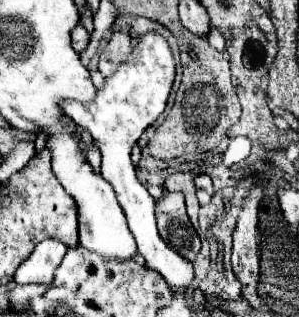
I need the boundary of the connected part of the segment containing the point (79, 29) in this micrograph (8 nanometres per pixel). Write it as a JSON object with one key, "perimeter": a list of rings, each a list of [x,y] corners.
{"perimeter":[[[79,23],[79,25],[71,31],[71,39],[73,39],[73,49],[75,49],[77,53],[81,53],[81,51],[87,47],[87,43],[89,43],[89,33],[87,33],[85,27]]]}

